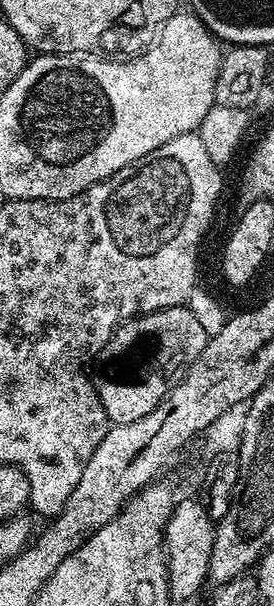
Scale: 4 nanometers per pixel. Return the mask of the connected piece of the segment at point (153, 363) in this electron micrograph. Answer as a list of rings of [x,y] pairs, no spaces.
[[[186,305],[141,314],[121,323],[99,354],[99,375],[96,373],[93,378],[108,423],[133,424],[133,420],[149,416],[186,376],[187,369],[207,347],[207,339],[205,329]]]

